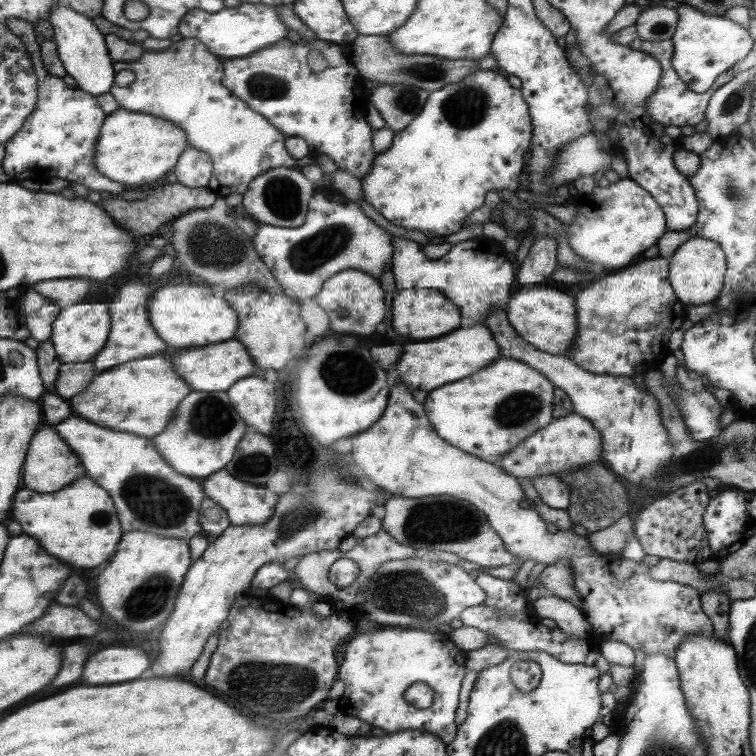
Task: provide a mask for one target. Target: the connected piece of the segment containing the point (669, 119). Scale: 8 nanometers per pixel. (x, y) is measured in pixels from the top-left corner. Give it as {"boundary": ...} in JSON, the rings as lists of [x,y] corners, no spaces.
{"boundary":[[[632,24],[632,26],[626,26],[626,28],[622,30],[618,30],[618,32],[610,35],[610,38],[616,44],[632,47],[634,50],[644,51],[647,55],[652,55],[653,58],[658,59],[662,64],[663,77],[659,83],[659,89],[656,90],[655,94],[652,94],[652,97],[647,103],[646,110],[650,118],[654,118],[658,123],[662,123],[664,126],[676,126],[681,128],[684,126],[694,127],[695,125],[699,125],[699,123],[703,122],[706,118],[706,112],[710,105],[711,97],[722,86],[726,85],[730,80],[733,80],[735,74],[737,74],[736,70],[732,68],[732,70],[722,74],[719,79],[716,80],[711,90],[704,93],[696,93],[679,78],[678,72],[672,67],[671,61],[675,54],[675,45],[672,39],[662,40],[660,42],[650,42],[646,39],[642,39],[638,33],[638,27],[634,24]]]}

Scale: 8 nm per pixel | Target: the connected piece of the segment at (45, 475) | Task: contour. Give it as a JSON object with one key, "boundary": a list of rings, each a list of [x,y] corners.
{"boundary":[[[41,427],[32,438],[31,449],[28,450],[27,464],[24,465],[24,486],[28,490],[40,490],[50,494],[66,488],[84,476],[87,476],[87,469],[70,444],[60,440],[60,434],[54,427]]]}

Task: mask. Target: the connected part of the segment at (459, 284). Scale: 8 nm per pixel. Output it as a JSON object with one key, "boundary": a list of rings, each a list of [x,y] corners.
{"boundary":[[[481,237],[452,245],[450,252],[438,260],[429,259],[422,251],[420,243],[396,238],[392,271],[396,290],[423,288],[439,291],[459,307],[469,325],[484,324],[486,315],[494,307],[507,310],[516,280],[508,252],[501,247],[501,243]]]}

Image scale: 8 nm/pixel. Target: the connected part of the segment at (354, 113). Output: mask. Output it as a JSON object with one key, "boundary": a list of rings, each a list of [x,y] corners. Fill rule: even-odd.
{"boundary":[[[287,38],[275,42],[260,54],[223,60],[222,84],[237,98],[251,105],[287,137],[303,138],[310,150],[326,154],[338,169],[346,170],[362,180],[375,168],[376,152],[372,142],[372,128],[366,118],[358,116],[364,105],[356,106],[359,92],[359,71],[344,56],[344,50],[334,44],[316,39],[314,43],[292,42]],[[314,47],[328,61],[328,68],[313,72],[308,54]]]}

